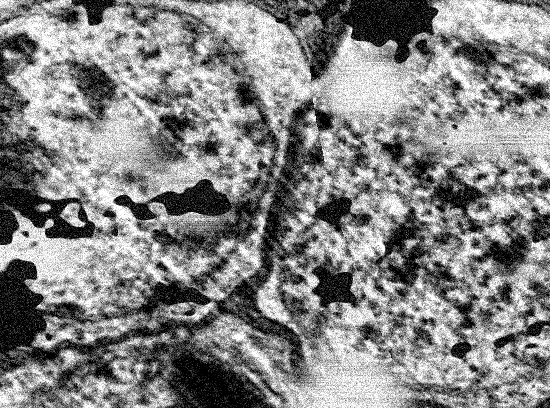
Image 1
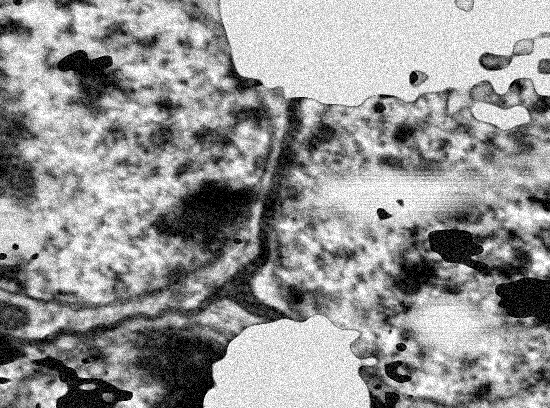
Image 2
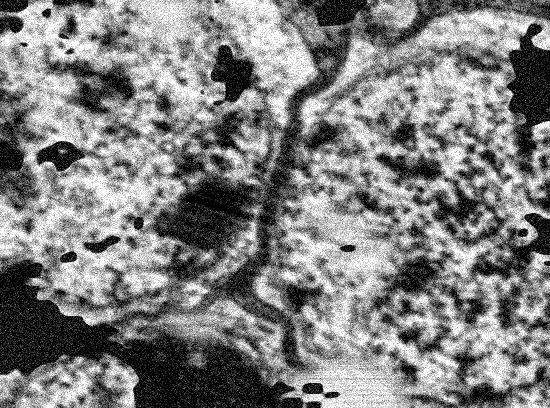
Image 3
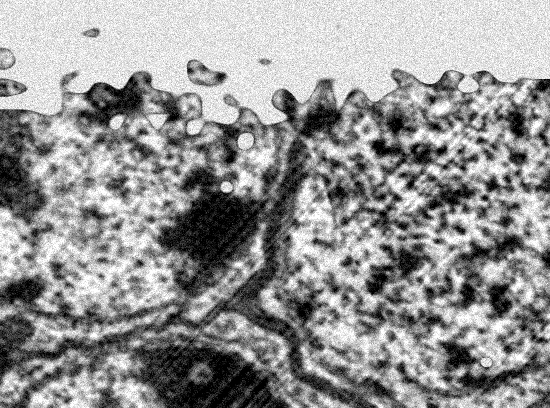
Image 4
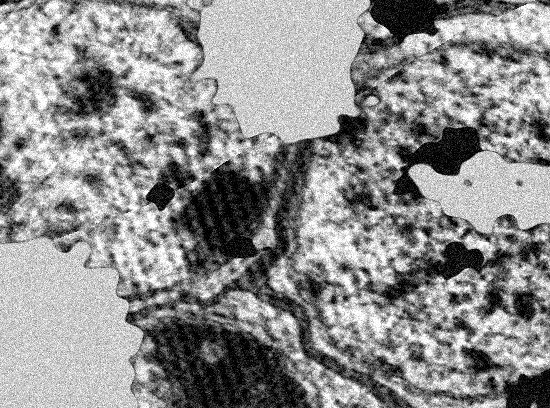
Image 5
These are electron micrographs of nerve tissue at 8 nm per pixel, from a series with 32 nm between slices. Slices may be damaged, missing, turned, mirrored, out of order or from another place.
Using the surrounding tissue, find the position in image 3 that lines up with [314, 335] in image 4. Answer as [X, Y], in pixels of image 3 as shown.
[307, 322]

